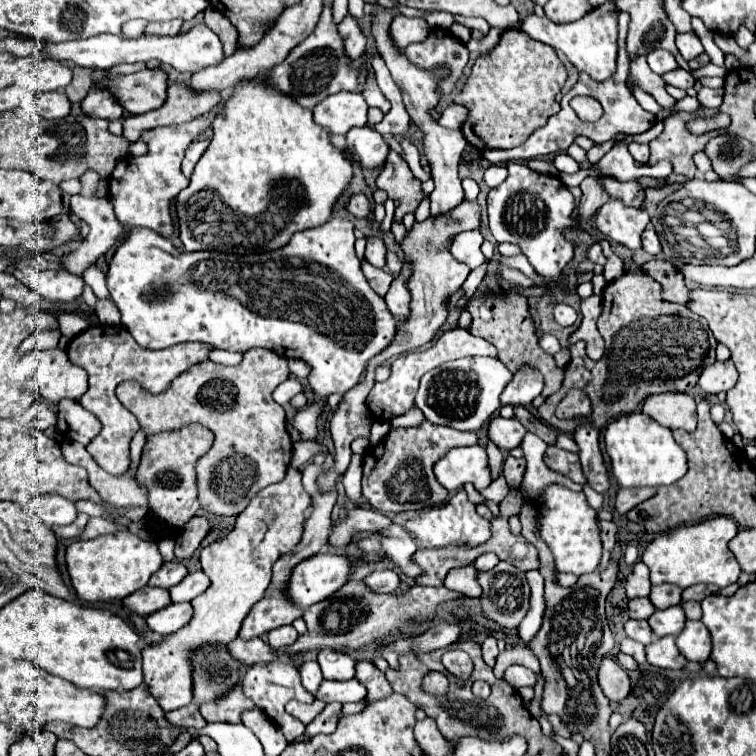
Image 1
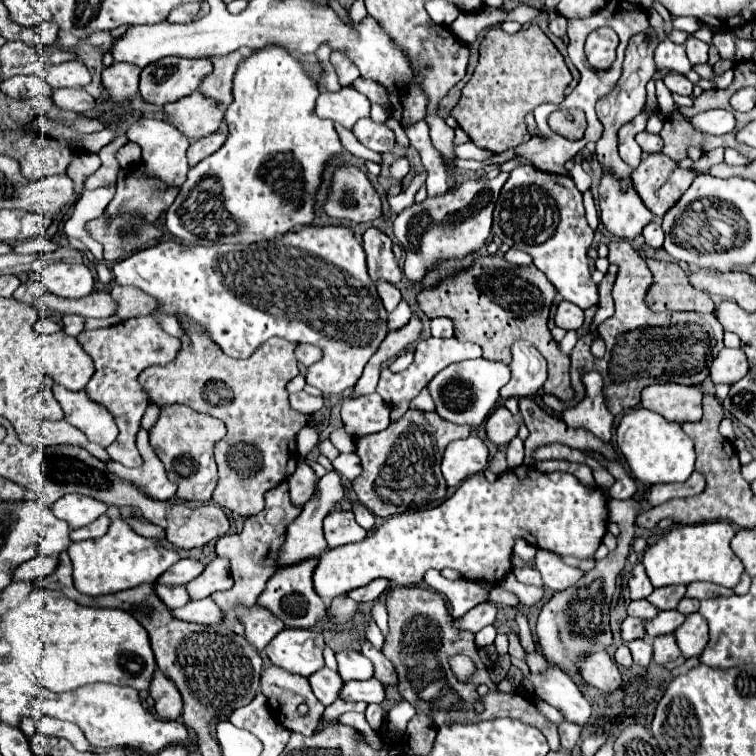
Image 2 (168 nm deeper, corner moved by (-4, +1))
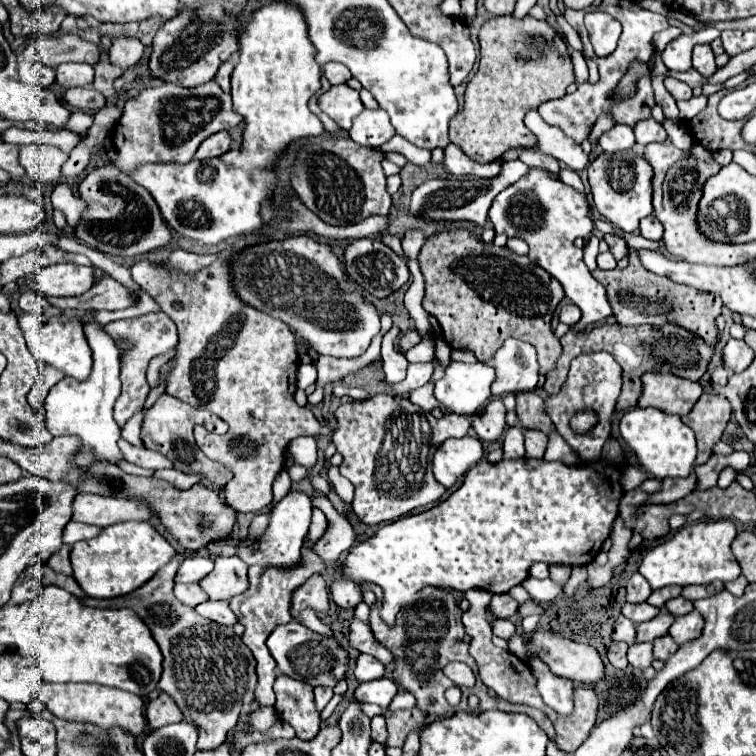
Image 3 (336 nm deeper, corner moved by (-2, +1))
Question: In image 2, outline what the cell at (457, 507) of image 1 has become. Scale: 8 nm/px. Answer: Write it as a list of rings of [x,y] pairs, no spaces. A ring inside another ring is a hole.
[[[520,465],[500,475],[494,483],[488,483],[482,473],[476,473],[466,479],[456,489],[456,493],[438,507],[392,515],[364,541],[328,549],[324,555],[320,555],[320,561],[312,575],[314,591],[322,599],[334,599],[378,577],[386,577],[396,585],[416,585],[422,581],[422,575],[430,567],[438,571],[442,571],[444,567],[452,567],[458,569],[466,579],[486,579],[498,583],[512,569],[510,555],[516,537],[522,537],[536,549],[546,549],[560,557],[572,555],[578,559],[594,559],[594,553],[606,533],[606,519],[608,509],[602,489],[584,487],[570,473],[540,473],[534,467]]]

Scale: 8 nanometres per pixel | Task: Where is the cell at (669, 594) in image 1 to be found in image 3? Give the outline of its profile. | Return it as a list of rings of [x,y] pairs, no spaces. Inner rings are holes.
[[[670,585],[670,587],[662,587],[662,589],[656,589],[656,591],[652,591],[652,595],[648,597],[648,603],[650,605],[654,605],[654,607],[664,607],[666,605],[666,601],[668,599],[672,599],[672,597],[678,597],[680,595],[680,587],[678,585]]]

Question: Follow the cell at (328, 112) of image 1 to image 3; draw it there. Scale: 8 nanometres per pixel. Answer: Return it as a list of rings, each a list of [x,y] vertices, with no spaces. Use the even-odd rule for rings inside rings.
[[[346,83],[330,87],[318,97],[318,107],[344,131],[350,129],[352,119],[364,109],[358,91],[350,89]]]

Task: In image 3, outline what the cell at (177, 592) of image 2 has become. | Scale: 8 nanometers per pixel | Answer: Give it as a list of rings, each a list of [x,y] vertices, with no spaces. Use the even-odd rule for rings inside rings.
[[[176,583],[174,587],[174,595],[178,601],[182,601],[184,605],[188,607],[196,607],[204,601],[208,601],[208,595],[204,593],[204,589],[200,589],[200,585],[182,585],[182,583]]]

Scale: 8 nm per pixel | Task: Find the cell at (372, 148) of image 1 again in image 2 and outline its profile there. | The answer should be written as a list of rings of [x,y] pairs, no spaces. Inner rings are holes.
[[[372,119],[356,121],[356,125],[352,127],[352,133],[356,135],[356,139],[364,147],[368,147],[368,149],[372,149],[372,151],[376,151],[380,155],[390,153],[394,149],[394,145],[396,145],[394,131],[390,127],[386,127],[384,123],[374,123]]]

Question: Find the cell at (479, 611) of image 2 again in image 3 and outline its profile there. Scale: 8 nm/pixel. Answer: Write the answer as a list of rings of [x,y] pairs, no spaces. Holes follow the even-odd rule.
[[[504,593],[504,595],[494,595],[492,597],[492,603],[490,603],[488,611],[496,619],[510,619],[512,615],[518,613],[518,607],[520,607],[518,601],[514,601],[508,593]]]

